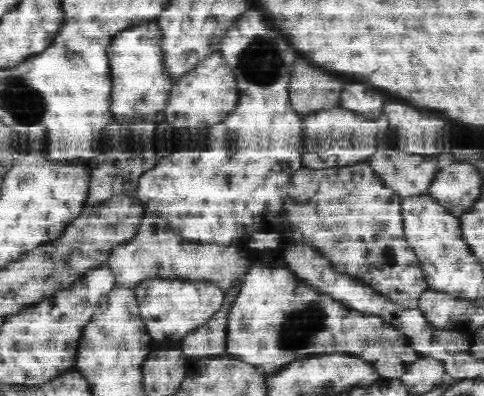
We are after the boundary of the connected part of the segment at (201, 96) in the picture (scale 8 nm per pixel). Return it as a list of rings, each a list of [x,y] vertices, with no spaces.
[[[211,53],[204,61],[200,61],[194,69],[185,73],[173,87],[170,88],[170,95],[165,105],[166,121],[170,125],[214,125],[222,121],[229,111],[234,109],[238,98],[237,83],[228,64],[224,61],[222,54]]]

